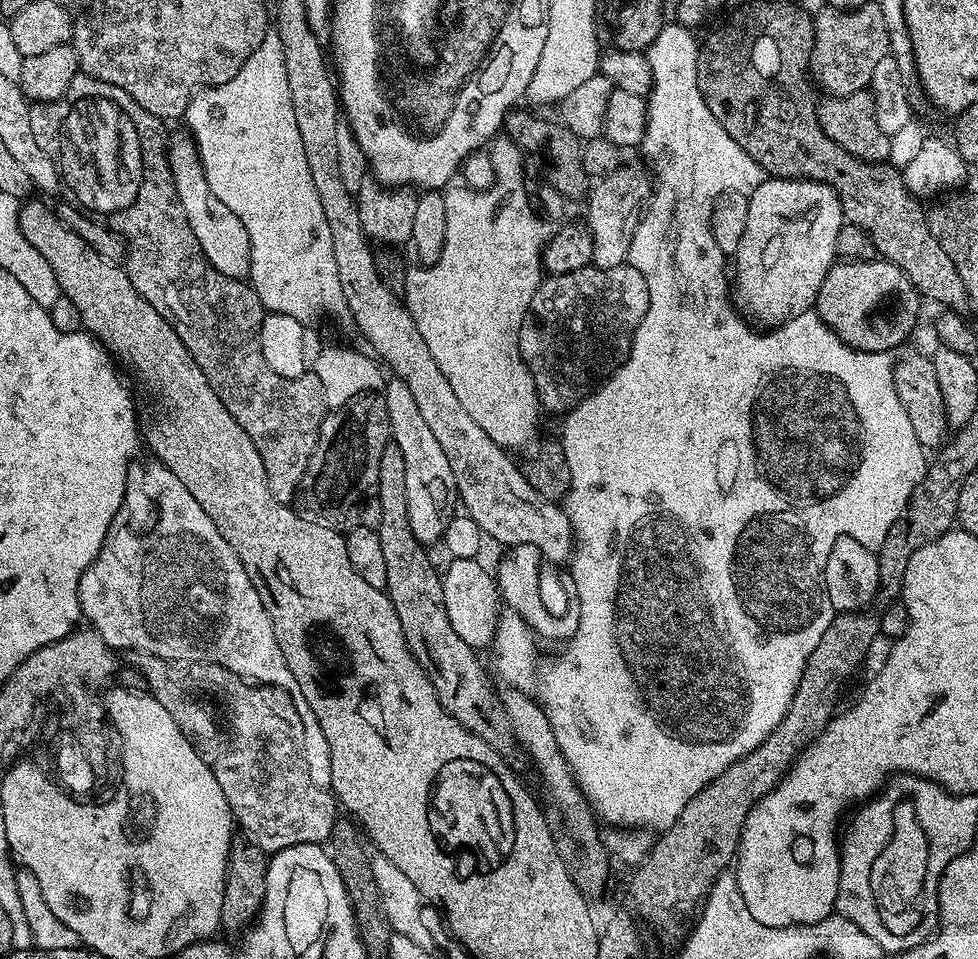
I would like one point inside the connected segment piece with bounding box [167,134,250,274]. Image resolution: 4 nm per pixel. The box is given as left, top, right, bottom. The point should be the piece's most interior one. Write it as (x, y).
(217, 229)

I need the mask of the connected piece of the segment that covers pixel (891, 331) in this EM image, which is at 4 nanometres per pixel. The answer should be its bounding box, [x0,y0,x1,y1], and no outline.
[814,258,922,353]

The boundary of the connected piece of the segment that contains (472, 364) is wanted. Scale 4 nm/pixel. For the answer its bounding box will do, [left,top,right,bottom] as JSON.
[402,140,566,449]

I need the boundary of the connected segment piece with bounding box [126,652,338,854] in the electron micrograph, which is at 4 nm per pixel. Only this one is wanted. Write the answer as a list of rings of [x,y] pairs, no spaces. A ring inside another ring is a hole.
[[[128,652],[126,658],[128,658],[127,663],[131,667],[142,672],[148,683],[148,692],[155,696],[158,702],[162,702],[162,706],[166,706],[166,711],[170,714],[170,718],[174,718],[178,730],[182,730],[182,734],[194,746],[194,750],[202,758],[202,762],[206,762],[206,766],[212,771],[214,778],[218,778],[218,786],[222,786],[222,794],[226,794],[226,802],[230,806],[235,823],[239,827],[240,824],[244,827],[241,828],[243,835],[249,836],[263,852],[269,854],[286,852],[290,846],[323,845],[327,841],[338,819],[338,801],[329,789],[319,788],[314,786],[314,782],[310,782],[310,774],[306,770],[306,762],[304,761],[304,721],[301,711],[298,708],[296,710],[295,706],[292,705],[295,704],[293,697],[280,688],[257,686],[243,680],[240,676],[234,675],[230,670],[211,662],[173,662],[158,658],[149,652]]]

